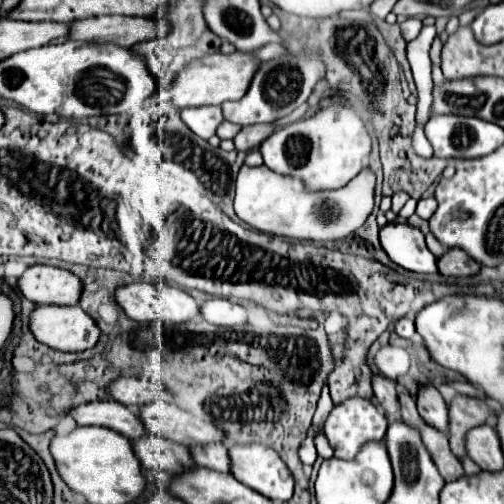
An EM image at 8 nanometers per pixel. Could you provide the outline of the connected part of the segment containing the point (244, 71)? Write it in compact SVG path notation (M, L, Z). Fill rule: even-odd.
M211 54L201 60L193 60L173 82L171 86L171 102L175 106L205 106L205 104L223 104L227 100L239 100L245 96L249 88L249 80L253 80L253 72L257 72L257 64L261 64L255 56L235 56L235 54Z

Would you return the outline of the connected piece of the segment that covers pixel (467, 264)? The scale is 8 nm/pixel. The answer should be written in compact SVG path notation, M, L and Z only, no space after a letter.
M449 248L441 258L437 258L437 270L443 276L473 276L479 272L479 264L459 248Z

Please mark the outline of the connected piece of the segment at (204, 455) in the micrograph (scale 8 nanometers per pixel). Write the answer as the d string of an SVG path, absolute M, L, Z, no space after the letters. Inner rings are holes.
M197 444L197 448L189 448L189 452L193 452L193 462L197 466L229 472L229 456L225 444Z

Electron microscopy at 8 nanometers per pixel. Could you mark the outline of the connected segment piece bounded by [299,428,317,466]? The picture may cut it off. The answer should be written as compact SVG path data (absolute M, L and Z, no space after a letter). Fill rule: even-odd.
M311 428L309 430L309 436L307 436L307 440L301 444L301 448L299 448L299 458L301 458L301 462L303 464L313 464L315 462L315 458L317 458L317 452L315 452L315 444L313 444L313 436L315 436L315 430Z

